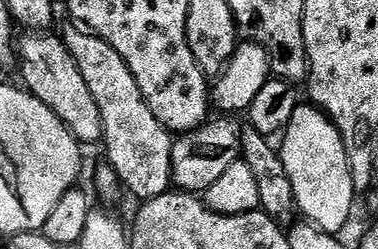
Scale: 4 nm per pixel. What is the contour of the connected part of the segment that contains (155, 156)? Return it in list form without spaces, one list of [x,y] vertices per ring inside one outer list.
[[[70,24],[66,31],[61,31],[60,37],[72,60],[76,60],[76,68],[80,68],[80,76],[84,76],[84,84],[88,84],[100,108],[104,122],[105,161],[116,172],[123,187],[129,193],[131,190],[138,200],[171,193],[174,138],[164,124],[152,116],[152,108],[148,108],[144,92],[140,92],[140,84],[136,84],[136,76],[132,76],[132,68],[128,68],[124,56],[120,56],[112,44],[77,24]]]

